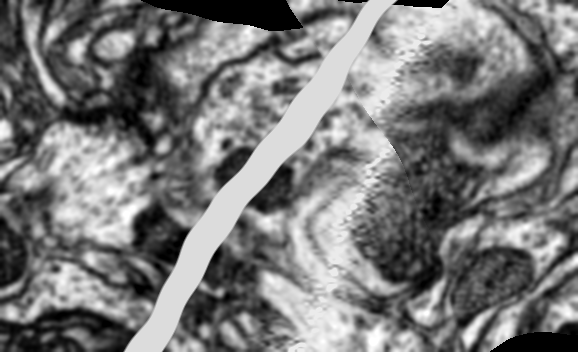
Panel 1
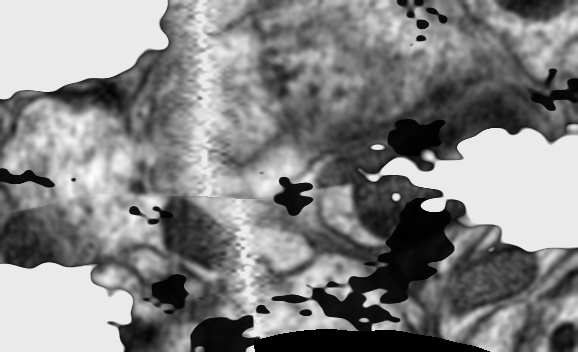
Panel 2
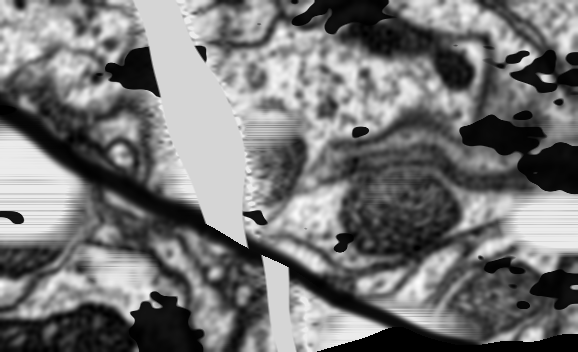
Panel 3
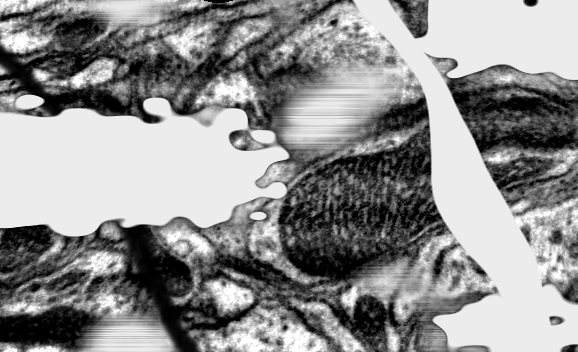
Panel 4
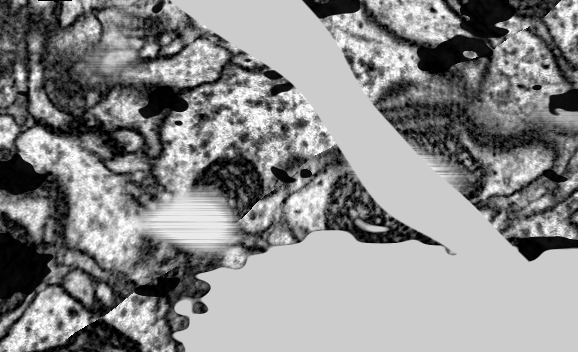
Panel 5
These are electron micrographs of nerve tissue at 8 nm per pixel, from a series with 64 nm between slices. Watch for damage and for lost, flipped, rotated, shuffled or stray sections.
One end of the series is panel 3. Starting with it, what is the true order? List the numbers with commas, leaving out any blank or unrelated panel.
3, 5, 1, 2, 4

